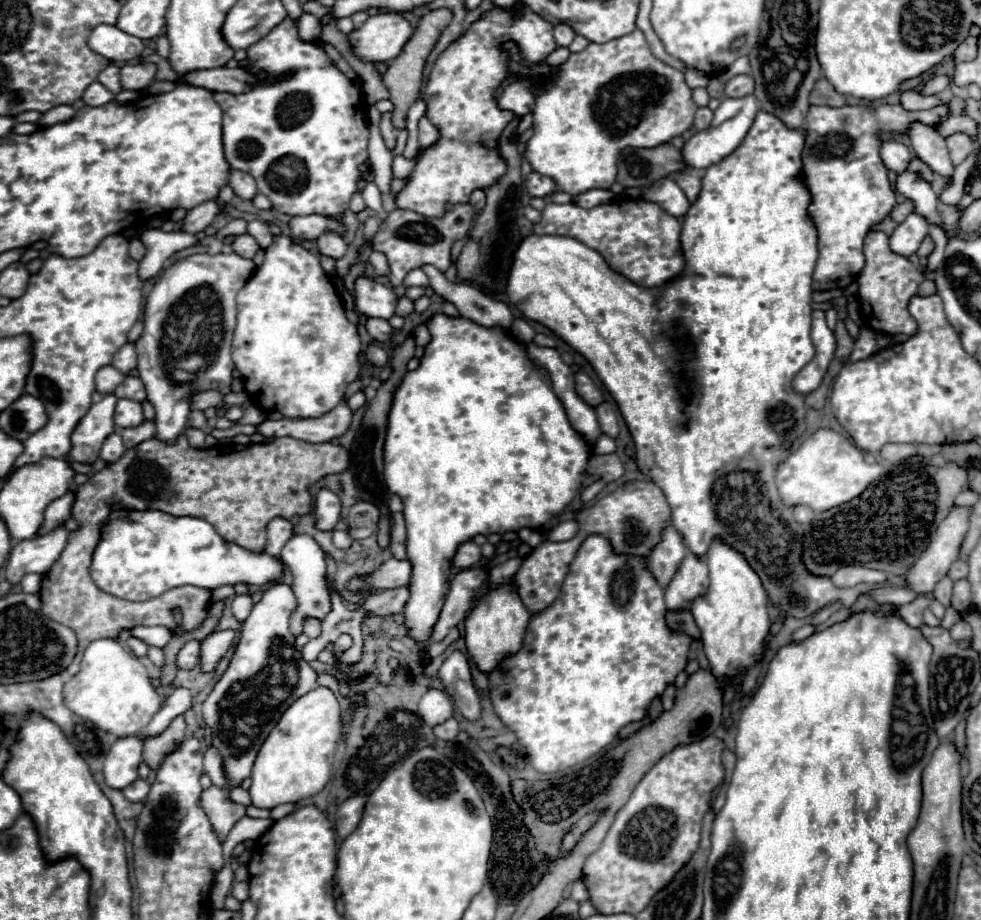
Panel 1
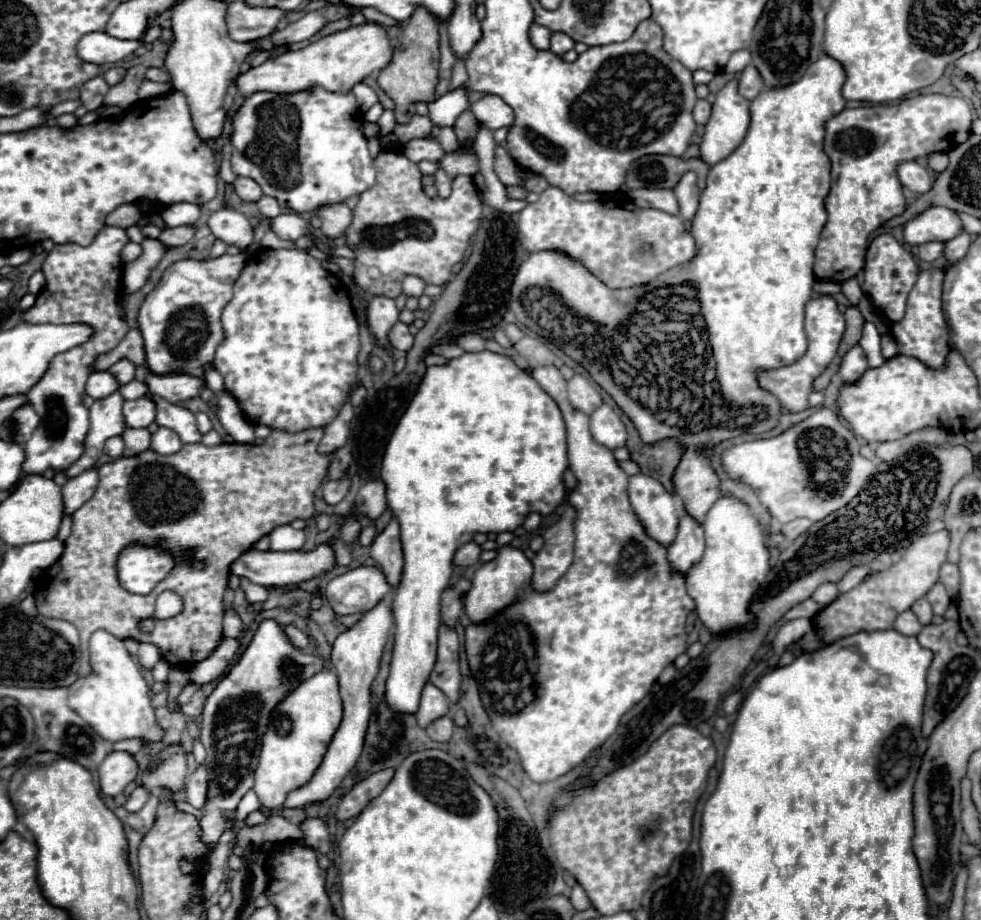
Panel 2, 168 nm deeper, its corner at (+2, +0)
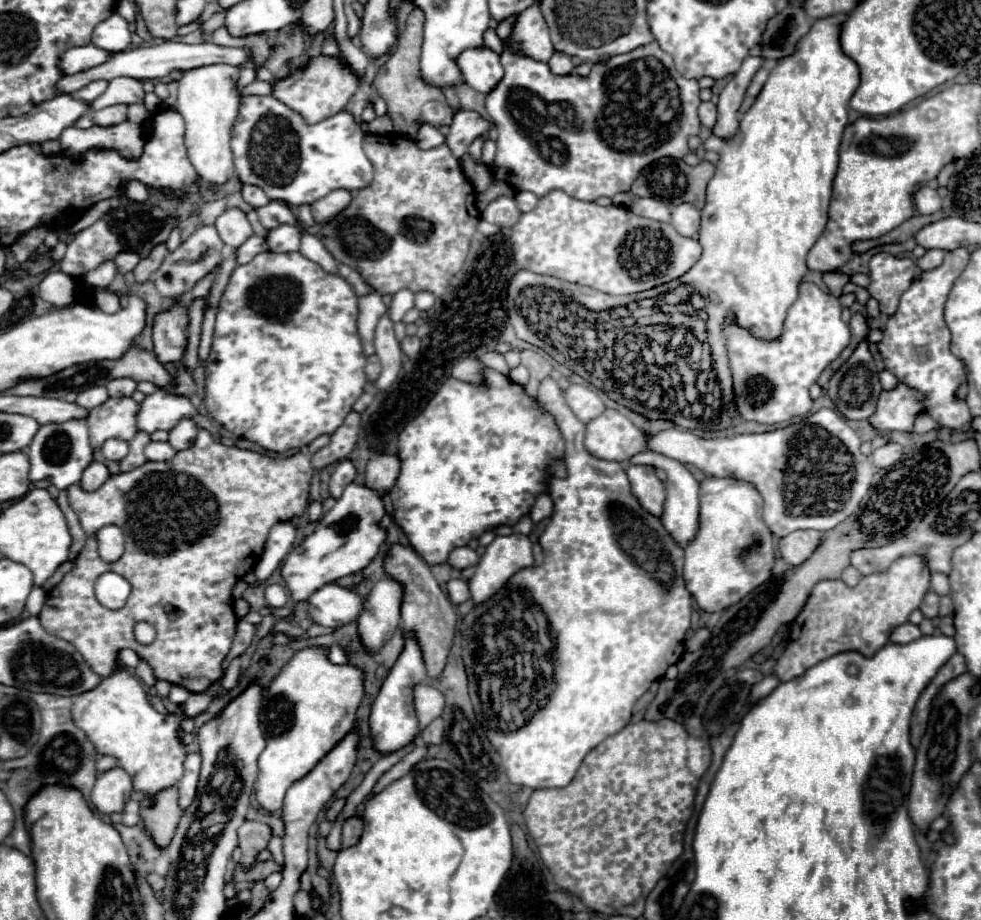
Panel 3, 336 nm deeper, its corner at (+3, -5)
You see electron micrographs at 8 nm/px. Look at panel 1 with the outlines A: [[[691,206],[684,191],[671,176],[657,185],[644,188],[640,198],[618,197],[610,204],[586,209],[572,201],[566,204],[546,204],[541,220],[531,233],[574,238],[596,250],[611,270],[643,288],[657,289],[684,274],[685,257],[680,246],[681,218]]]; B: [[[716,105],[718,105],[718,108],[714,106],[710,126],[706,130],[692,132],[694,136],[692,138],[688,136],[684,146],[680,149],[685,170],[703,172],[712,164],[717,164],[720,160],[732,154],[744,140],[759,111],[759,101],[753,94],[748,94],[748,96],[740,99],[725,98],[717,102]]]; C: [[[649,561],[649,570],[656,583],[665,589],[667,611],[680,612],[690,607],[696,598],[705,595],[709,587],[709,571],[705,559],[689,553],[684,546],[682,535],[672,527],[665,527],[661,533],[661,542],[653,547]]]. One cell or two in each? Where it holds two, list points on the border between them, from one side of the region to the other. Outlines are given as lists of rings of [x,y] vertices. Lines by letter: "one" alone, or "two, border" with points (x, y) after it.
A: two, border (641, 198), (654, 201), (661, 209), (680, 218)
B: one
C: two, border (689, 553), (683, 558), (665, 588)

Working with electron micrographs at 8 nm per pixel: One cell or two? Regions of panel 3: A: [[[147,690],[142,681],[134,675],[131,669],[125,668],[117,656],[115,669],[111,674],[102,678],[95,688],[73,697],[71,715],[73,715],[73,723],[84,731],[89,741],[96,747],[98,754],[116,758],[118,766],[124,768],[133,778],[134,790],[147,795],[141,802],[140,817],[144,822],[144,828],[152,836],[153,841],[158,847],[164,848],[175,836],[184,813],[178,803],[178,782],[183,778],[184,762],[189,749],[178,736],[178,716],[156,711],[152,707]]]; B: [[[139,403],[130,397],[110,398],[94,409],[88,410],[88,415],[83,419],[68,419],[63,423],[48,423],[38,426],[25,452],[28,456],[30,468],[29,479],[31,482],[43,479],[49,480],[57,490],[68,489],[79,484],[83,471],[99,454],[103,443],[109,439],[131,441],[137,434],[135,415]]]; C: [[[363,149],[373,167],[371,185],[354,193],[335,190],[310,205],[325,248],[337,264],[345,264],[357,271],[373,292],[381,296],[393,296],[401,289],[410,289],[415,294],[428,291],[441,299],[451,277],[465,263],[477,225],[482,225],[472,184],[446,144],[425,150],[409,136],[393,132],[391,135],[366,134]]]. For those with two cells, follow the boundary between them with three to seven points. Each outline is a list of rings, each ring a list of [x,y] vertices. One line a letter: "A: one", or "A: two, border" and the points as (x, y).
A: two, border (177, 784), (171, 784), (156, 793), (147, 795)
B: two, border (86, 418), (89, 444), (96, 453)
C: two, border (353, 193), (348, 205), (319, 227)

